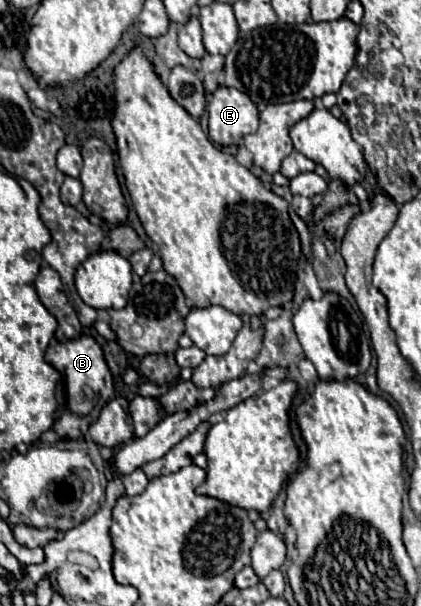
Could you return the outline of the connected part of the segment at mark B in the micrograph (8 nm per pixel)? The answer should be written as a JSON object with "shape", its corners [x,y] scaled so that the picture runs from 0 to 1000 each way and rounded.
{"shape":[[[197,551],[188,561],[135,564],[116,571],[107,581],[107,594],[145,614],[145,620],[154,624],[154,640],[159,640],[159,670],[154,670],[154,680],[131,693],[126,710],[145,723],[164,723],[164,726],[197,723],[207,706],[230,693],[240,673],[249,670],[240,640],[249,637],[249,620],[259,617],[259,607],[245,591],[245,581],[216,554]]]}

